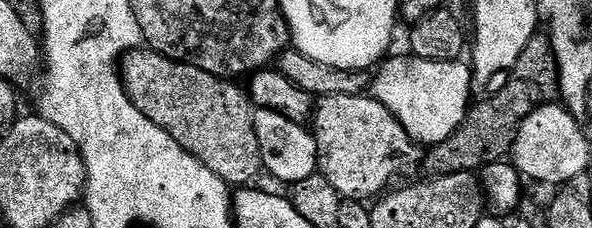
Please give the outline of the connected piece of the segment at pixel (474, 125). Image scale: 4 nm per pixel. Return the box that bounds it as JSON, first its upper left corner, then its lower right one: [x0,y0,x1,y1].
[424,35,556,178]

